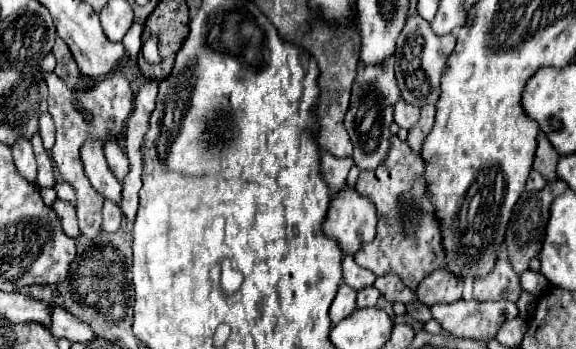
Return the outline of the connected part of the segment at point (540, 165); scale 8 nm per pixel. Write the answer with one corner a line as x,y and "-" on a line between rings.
540,132
538,134
538,150
536,150
536,158
534,158
534,168
548,180
554,182
556,178
556,164
558,164
560,154
556,152
556,148
548,142
546,134

